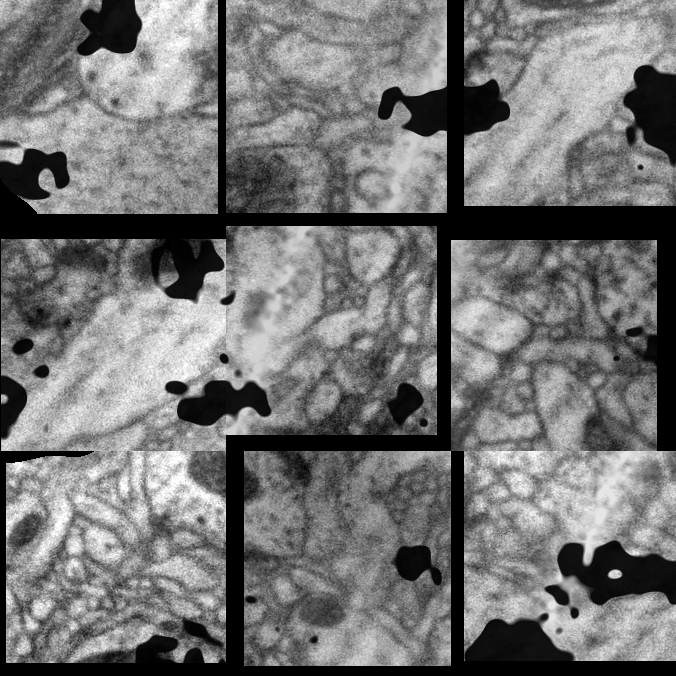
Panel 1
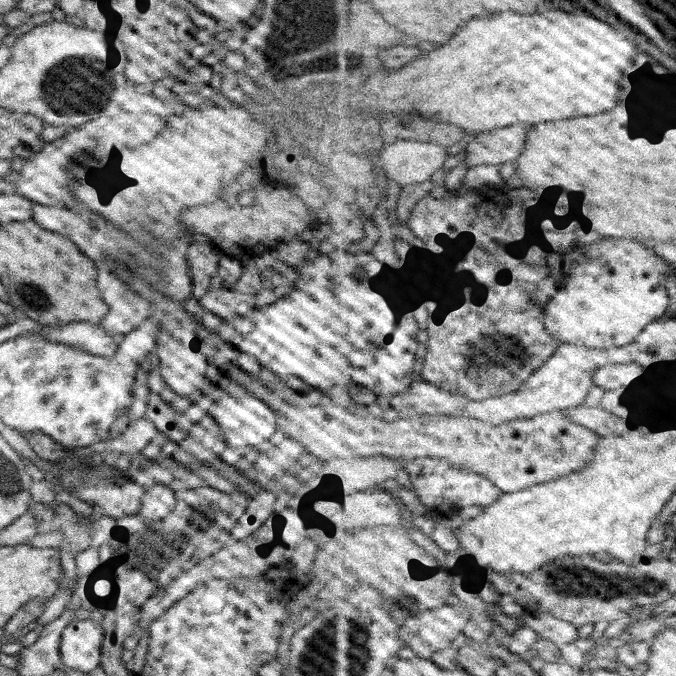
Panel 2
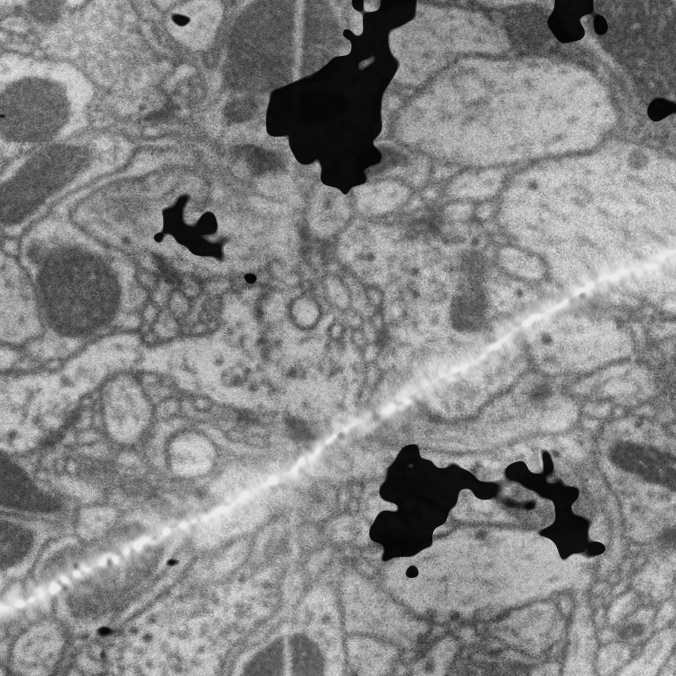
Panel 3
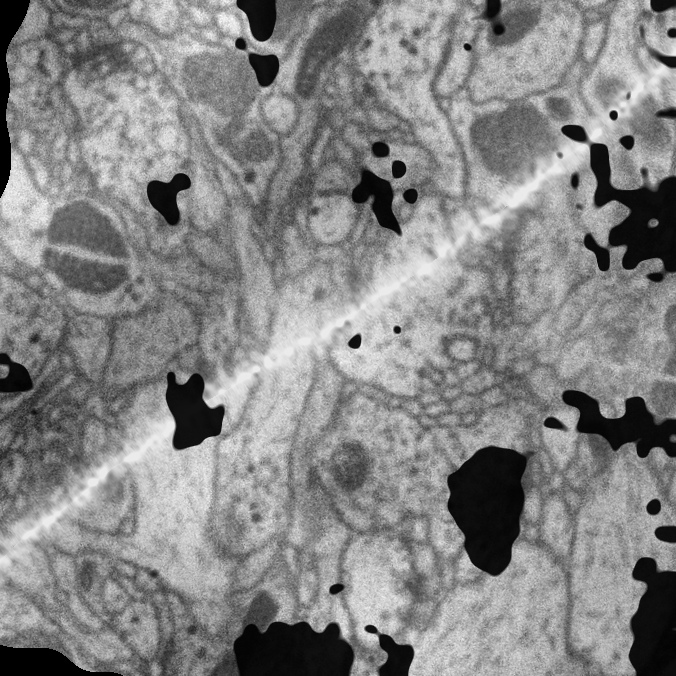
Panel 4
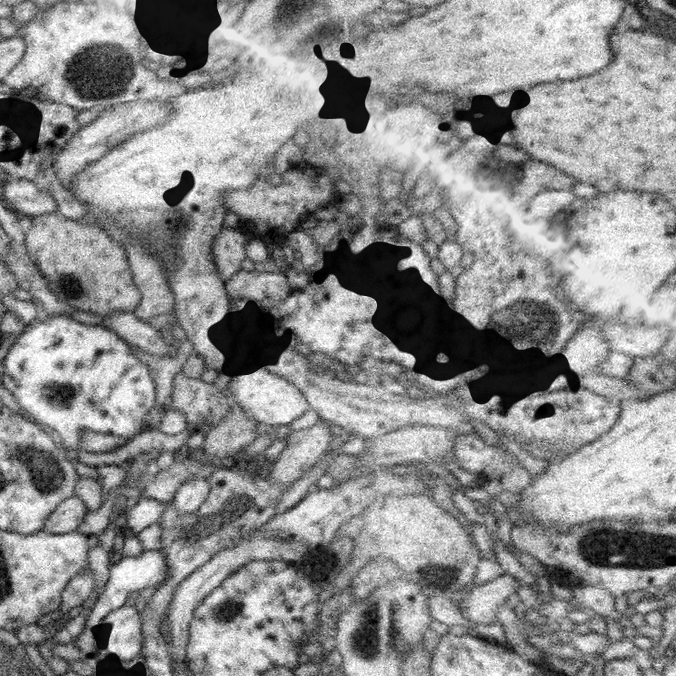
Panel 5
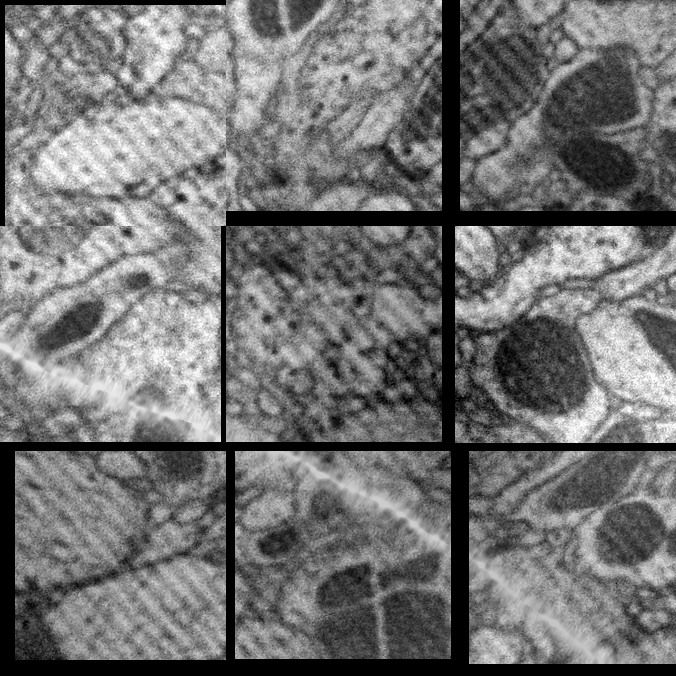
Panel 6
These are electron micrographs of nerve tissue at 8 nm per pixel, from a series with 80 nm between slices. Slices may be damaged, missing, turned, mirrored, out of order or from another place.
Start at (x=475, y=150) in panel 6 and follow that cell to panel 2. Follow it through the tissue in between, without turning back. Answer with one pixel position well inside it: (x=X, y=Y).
(x=159, y=501)

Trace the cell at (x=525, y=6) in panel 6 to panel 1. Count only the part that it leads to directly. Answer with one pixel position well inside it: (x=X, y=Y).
(x=371, y=253)

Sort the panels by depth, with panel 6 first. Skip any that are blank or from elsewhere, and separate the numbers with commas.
6, 3, 4, 2, 5, 1

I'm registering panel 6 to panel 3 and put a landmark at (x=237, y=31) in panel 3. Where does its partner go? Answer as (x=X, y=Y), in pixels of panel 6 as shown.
(x=444, y=647)

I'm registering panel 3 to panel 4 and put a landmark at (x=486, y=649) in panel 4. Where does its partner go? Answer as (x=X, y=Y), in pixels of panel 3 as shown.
(x=594, y=235)

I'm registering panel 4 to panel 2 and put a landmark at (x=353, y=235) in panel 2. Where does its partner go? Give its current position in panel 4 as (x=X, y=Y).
(x=502, y=351)

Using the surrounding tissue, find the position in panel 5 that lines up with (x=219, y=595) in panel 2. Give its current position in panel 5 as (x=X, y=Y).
(x=260, y=575)

